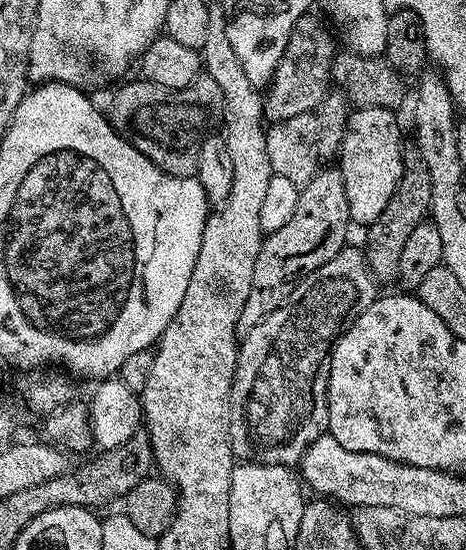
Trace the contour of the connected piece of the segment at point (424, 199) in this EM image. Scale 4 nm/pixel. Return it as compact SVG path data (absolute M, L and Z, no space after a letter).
M406 144L402 148L402 175L396 184L396 192L392 192L392 200L384 207L384 212L376 221L370 223L366 234L364 253L366 263L370 265L370 273L379 283L397 279L400 272L400 256L408 235L416 224L420 224L430 213L432 200L432 172L424 160L424 152L416 144Z

